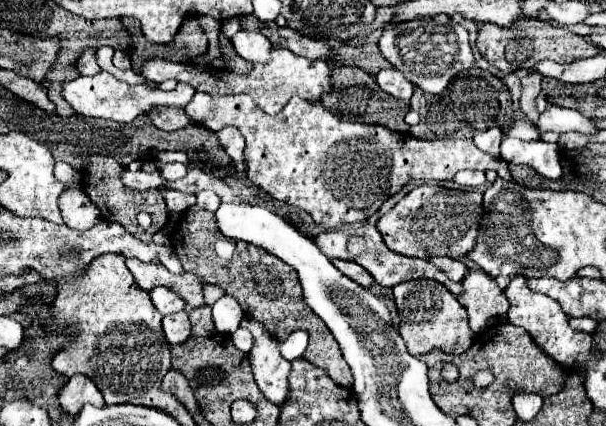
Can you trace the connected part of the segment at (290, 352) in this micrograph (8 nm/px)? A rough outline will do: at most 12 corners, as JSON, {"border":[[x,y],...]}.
{"border":[[304,330],[278,342],[282,358],[292,362],[308,344]]}

